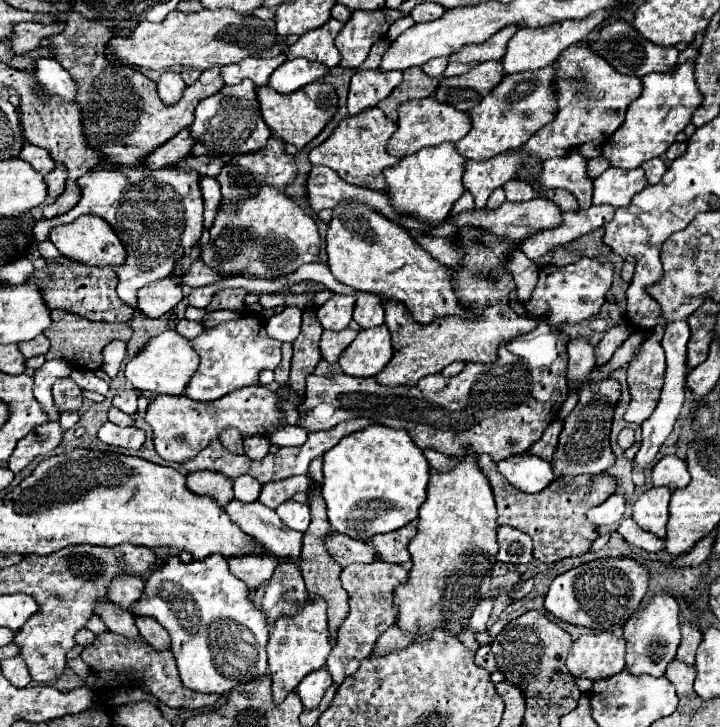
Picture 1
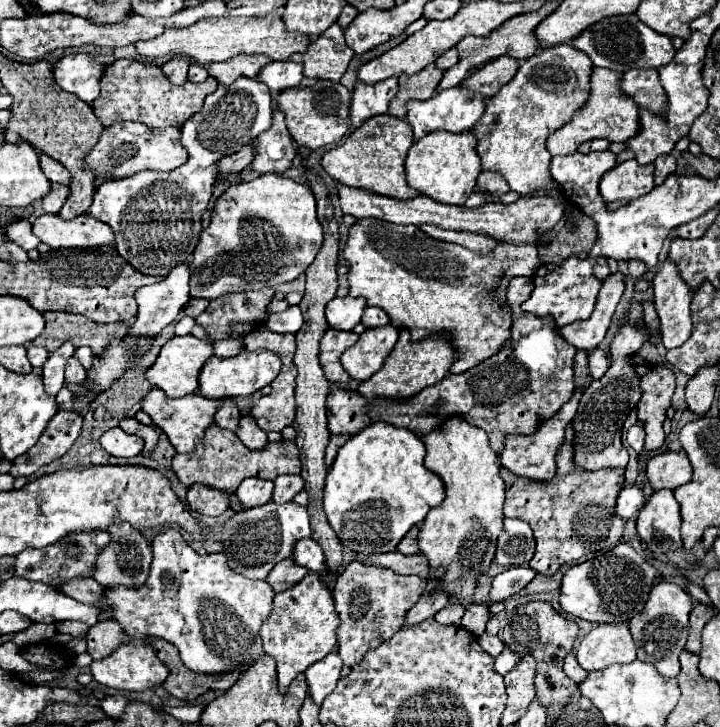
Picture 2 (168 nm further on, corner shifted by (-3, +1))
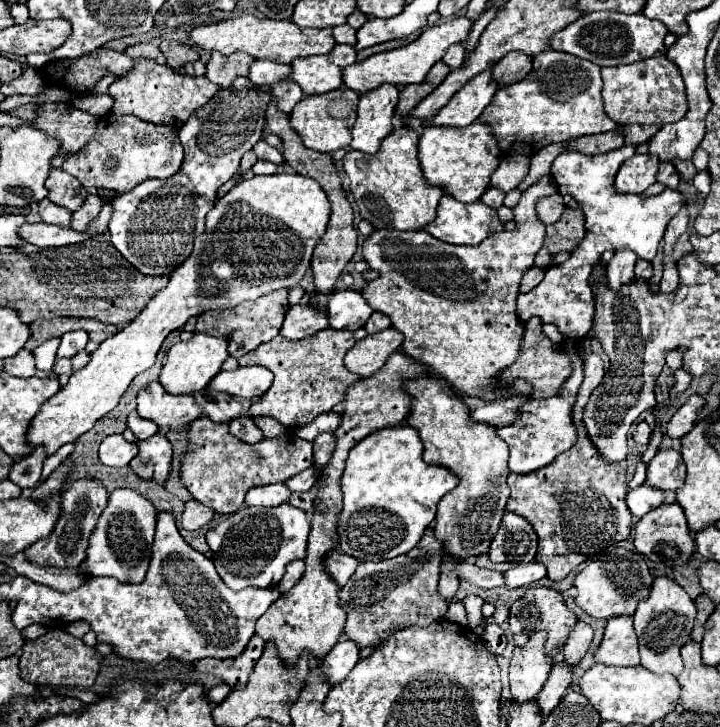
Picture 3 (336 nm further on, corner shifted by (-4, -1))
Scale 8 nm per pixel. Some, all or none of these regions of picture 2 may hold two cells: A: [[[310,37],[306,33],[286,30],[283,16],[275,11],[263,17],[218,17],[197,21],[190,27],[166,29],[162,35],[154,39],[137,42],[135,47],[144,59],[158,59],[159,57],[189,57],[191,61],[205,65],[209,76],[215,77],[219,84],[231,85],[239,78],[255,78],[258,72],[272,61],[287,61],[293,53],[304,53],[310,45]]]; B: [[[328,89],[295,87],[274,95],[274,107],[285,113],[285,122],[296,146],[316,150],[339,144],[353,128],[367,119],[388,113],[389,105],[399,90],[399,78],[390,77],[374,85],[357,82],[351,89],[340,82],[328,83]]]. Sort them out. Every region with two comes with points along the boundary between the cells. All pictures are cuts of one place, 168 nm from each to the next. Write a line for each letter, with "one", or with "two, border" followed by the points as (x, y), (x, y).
A: two, border (271, 59), (264, 54), (239, 53), (231, 58), (209, 62), (205, 65)
B: two, border (351, 88), (348, 121), (352, 128)

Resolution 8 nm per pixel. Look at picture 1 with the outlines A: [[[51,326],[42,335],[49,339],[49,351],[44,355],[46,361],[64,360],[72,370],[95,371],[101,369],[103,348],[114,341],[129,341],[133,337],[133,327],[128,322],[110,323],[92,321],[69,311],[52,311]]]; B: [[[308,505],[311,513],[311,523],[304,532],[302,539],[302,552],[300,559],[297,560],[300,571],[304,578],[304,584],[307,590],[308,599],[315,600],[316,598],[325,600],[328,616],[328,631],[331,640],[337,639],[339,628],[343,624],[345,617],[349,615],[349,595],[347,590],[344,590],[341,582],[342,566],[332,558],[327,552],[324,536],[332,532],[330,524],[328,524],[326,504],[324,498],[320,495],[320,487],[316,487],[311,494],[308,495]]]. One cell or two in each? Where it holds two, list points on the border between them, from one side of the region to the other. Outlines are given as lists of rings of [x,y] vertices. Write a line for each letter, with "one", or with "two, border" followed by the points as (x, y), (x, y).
A: one
B: one

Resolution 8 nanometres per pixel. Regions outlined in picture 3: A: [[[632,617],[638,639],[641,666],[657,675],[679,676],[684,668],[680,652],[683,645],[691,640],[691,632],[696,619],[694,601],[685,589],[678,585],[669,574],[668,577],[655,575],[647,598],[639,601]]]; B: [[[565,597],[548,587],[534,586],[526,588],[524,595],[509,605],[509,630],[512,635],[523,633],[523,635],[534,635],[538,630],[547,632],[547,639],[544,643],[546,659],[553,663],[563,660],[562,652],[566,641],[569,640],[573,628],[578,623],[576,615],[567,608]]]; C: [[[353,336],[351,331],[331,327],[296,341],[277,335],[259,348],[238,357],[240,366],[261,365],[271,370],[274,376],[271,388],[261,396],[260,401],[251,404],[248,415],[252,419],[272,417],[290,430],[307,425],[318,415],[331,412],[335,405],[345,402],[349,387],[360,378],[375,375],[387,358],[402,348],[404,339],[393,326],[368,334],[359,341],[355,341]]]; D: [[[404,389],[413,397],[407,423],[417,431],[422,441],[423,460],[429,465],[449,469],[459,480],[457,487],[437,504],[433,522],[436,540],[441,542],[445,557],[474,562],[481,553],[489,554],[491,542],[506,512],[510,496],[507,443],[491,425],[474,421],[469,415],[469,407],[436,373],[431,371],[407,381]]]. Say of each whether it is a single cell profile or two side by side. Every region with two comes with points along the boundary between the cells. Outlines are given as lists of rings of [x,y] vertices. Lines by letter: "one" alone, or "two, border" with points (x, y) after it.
A: one
B: one
C: two, border (356, 341), (344, 355), (343, 362), (359, 378)
D: one

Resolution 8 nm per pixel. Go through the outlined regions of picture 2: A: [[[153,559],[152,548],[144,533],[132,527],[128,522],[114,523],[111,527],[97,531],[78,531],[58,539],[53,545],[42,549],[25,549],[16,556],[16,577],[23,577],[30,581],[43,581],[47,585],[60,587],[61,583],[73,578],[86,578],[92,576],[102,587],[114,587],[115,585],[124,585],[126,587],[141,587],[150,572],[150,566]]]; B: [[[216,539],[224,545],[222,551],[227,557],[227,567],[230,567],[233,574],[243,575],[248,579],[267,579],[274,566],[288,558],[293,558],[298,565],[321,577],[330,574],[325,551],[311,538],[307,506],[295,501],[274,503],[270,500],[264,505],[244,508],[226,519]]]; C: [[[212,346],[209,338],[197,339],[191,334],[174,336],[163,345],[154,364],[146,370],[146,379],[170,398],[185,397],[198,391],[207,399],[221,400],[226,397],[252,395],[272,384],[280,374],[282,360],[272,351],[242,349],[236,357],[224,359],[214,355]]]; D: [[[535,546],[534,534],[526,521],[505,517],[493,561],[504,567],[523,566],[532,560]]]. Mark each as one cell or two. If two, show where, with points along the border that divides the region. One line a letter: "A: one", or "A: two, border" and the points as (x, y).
A: two, border (107, 531), (109, 540), (95, 557), (91, 575)
B: two, border (310, 538), (302, 538), (293, 547), (293, 557)
C: two, border (214, 355), (199, 371), (198, 390)
D: one

